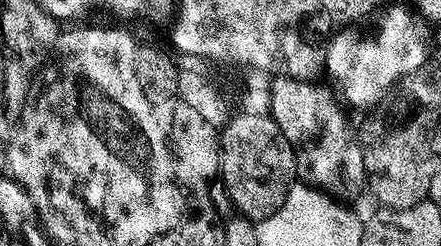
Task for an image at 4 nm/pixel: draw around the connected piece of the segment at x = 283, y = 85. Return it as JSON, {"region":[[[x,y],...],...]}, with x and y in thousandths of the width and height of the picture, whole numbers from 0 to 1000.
{"region":[[[628,313],[615,341],[612,467],[646,537],[646,569],[669,606],[669,699],[689,744],[703,748],[753,797],[778,813],[785,789],[805,789],[834,736],[832,675],[823,659],[823,598],[803,524],[787,516],[787,480],[769,451],[771,419],[757,415],[748,382],[705,333],[687,333],[685,313]]]}

